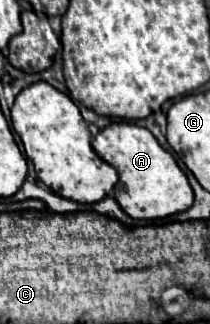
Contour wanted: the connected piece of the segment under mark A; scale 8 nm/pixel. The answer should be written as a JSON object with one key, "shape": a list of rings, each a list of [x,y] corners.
{"shape":[[[111,122],[93,138],[93,148],[99,158],[117,170],[119,182],[115,184],[113,194],[131,218],[155,220],[191,208],[193,190],[185,172],[179,168],[175,158],[161,148],[157,138],[147,128],[129,122]]]}

